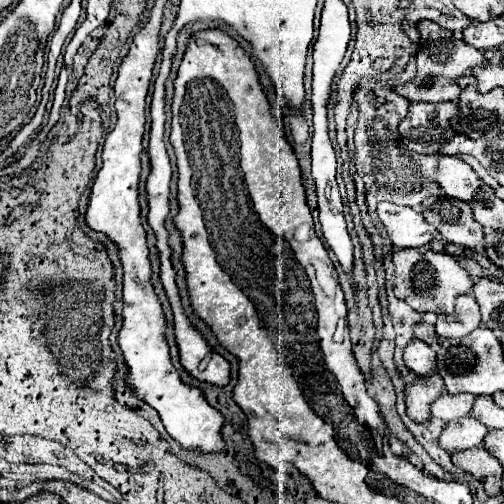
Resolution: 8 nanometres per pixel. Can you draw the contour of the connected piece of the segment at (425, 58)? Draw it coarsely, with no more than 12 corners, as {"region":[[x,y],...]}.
{"region":[[422,20],[410,102],[458,102],[484,52]]}

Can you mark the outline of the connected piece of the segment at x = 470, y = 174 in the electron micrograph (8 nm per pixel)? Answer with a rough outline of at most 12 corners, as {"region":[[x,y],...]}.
{"region":[[442,156],[438,180],[456,200],[470,202],[480,178],[460,158]]}

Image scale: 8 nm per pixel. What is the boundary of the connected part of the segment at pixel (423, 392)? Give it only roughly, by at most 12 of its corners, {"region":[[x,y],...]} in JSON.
{"region":[[440,374],[406,388],[406,412],[414,422],[430,420],[430,406],[444,394]]}

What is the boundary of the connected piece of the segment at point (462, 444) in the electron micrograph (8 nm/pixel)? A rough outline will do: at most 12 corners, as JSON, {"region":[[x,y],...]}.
{"region":[[466,416],[450,422],[438,444],[446,452],[484,448],[488,428]]}

